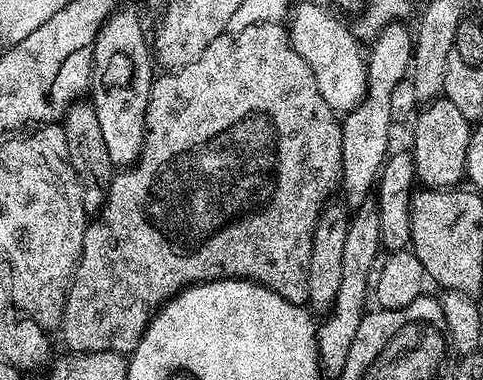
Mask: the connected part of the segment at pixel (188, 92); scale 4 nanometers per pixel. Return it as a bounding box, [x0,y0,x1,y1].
[57,23,343,354]

